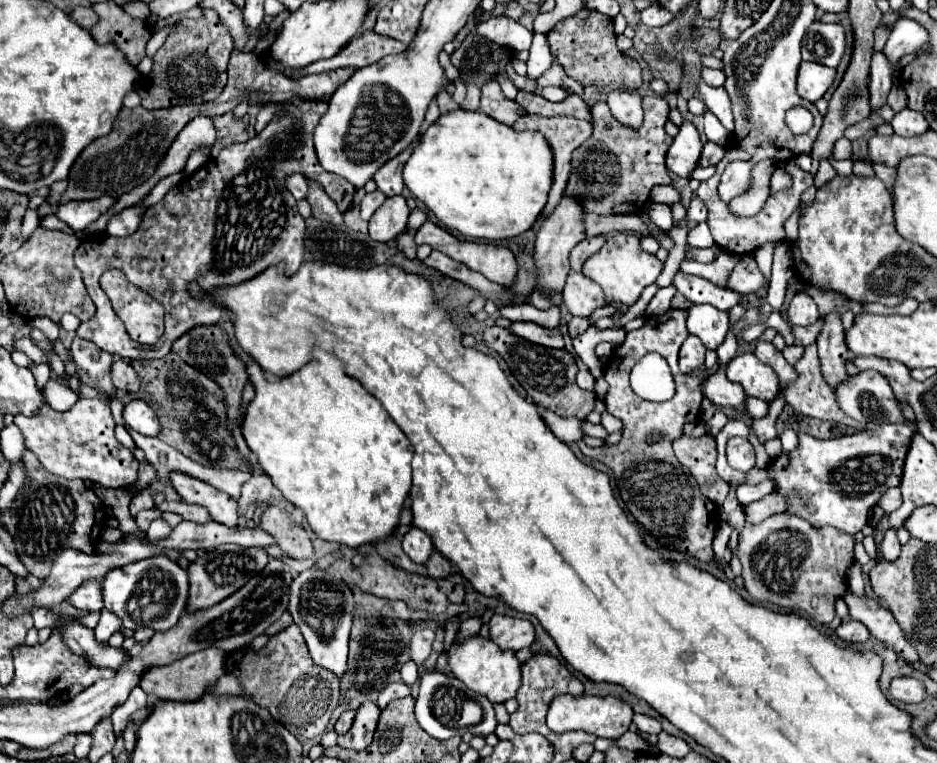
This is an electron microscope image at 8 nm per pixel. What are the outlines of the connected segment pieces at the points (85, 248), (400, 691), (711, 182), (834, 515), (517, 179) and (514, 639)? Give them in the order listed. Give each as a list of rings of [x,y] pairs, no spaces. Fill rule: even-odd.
[[[291,97],[287,101],[279,103],[269,103],[277,107],[275,117],[269,121],[269,125],[257,133],[253,139],[247,143],[237,143],[237,145],[227,145],[215,159],[207,161],[201,169],[197,169],[191,175],[185,175],[177,187],[173,187],[157,205],[149,207],[143,217],[141,225],[133,235],[127,237],[105,237],[99,235],[95,241],[93,237],[89,241],[83,241],[79,249],[75,251],[75,263],[79,271],[83,273],[85,287],[89,291],[89,297],[93,299],[97,313],[89,321],[81,323],[77,327],[77,337],[93,341],[99,349],[105,349],[109,353],[117,353],[123,359],[159,359],[165,357],[171,351],[173,341],[183,337],[189,329],[197,325],[217,325],[225,309],[213,307],[209,299],[197,301],[189,295],[187,283],[189,281],[199,281],[203,289],[213,289],[219,285],[237,285],[249,277],[255,277],[261,273],[261,269],[267,269],[269,265],[275,265],[279,261],[287,263],[287,273],[297,271],[299,265],[303,263],[305,255],[305,221],[297,213],[297,201],[295,197],[287,191],[285,187],[285,175],[291,173],[301,173],[307,179],[319,183],[325,193],[337,203],[337,207],[345,213],[351,207],[351,199],[355,193],[355,187],[349,185],[343,177],[337,177],[335,173],[327,173],[315,155],[313,147],[313,131],[327,111],[327,101],[315,101],[309,97]],[[109,269],[119,269],[127,273],[129,281],[137,281],[139,289],[155,297],[159,303],[165,307],[165,333],[157,345],[139,345],[133,343],[129,337],[125,326],[115,311],[109,311],[109,299],[105,293],[99,291],[99,277],[109,271]]]
[[[389,683],[381,693],[379,693],[379,701],[377,705],[381,709],[385,709],[393,699],[401,699],[401,697],[407,697],[411,695],[411,689],[405,685],[405,683]]]
[[[729,149],[727,155],[717,163],[717,173],[715,173],[711,179],[703,181],[703,183],[699,185],[699,189],[697,189],[699,199],[701,199],[701,201],[705,203],[705,207],[709,209],[707,225],[709,225],[709,229],[711,229],[711,235],[713,235],[715,245],[719,245],[721,249],[727,249],[727,251],[731,251],[731,253],[735,253],[735,255],[743,255],[743,253],[747,255],[747,253],[753,253],[757,247],[761,247],[761,245],[765,245],[765,243],[781,243],[781,241],[785,241],[785,229],[783,229],[783,225],[785,225],[785,221],[795,213],[795,209],[799,207],[801,195],[813,185],[813,175],[801,171],[793,161],[787,161],[787,163],[781,165],[781,167],[793,175],[793,187],[789,187],[789,189],[777,193],[775,197],[769,197],[767,203],[765,203],[765,207],[763,207],[755,217],[737,217],[737,215],[733,215],[733,213],[729,211],[727,203],[723,203],[723,201],[719,199],[719,195],[717,195],[717,185],[725,169],[725,165],[731,163],[733,159],[749,159],[749,155],[747,155],[747,153],[741,153],[741,151],[735,151],[735,149]]]
[[[729,419],[725,423],[725,427],[719,431],[716,436],[717,457],[715,468],[717,473],[729,481],[729,483],[759,483],[765,481],[765,477],[773,477],[773,487],[775,493],[787,495],[787,511],[795,513],[797,517],[803,517],[805,521],[809,521],[815,527],[823,527],[823,525],[831,525],[839,531],[845,531],[849,535],[855,535],[857,531],[861,531],[865,525],[869,525],[869,509],[873,509],[879,501],[879,497],[891,489],[897,487],[901,481],[901,473],[903,473],[903,461],[905,461],[905,453],[909,447],[909,437],[913,437],[915,429],[909,429],[905,425],[889,425],[889,427],[871,427],[867,431],[861,431],[857,435],[851,437],[837,437],[837,439],[817,439],[809,433],[799,433],[799,445],[795,451],[783,451],[779,457],[775,457],[767,467],[759,469],[755,467],[753,471],[745,473],[737,473],[735,469],[731,469],[727,465],[726,445],[727,441],[735,435],[739,437],[747,437],[749,435],[749,427],[739,421],[739,419]],[[867,455],[881,455],[883,459],[859,459],[859,457],[867,457]]]
[[[455,109],[447,115],[441,115],[421,135],[409,161],[405,163],[403,179],[413,197],[431,209],[447,227],[457,229],[465,237],[499,241],[521,235],[533,227],[547,203],[547,193],[551,187],[551,163],[553,155],[549,153],[549,145],[545,145],[541,133],[519,133],[481,111]]]
[[[493,615],[491,621],[491,639],[501,649],[519,651],[523,647],[533,645],[535,641],[535,627],[529,619],[517,619],[509,615]]]

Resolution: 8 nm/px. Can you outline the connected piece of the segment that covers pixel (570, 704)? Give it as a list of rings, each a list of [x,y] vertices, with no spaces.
[[[557,695],[547,711],[547,727],[555,733],[567,733],[567,731],[587,731],[597,737],[617,739],[621,737],[633,719],[633,709],[617,699],[617,697],[595,697],[595,695]]]

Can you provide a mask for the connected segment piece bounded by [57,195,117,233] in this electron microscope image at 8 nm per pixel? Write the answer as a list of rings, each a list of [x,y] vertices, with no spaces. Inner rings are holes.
[[[103,195],[103,197],[91,199],[91,201],[69,201],[69,203],[61,203],[57,207],[57,217],[61,221],[65,221],[75,233],[81,233],[93,221],[97,221],[103,213],[107,213],[115,205],[115,201],[117,201],[117,197]]]

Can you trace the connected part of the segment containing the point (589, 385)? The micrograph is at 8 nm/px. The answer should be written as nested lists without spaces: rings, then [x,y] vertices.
[[[579,371],[579,373],[577,373],[577,385],[579,385],[581,389],[595,391],[595,377],[593,377],[589,371]]]

